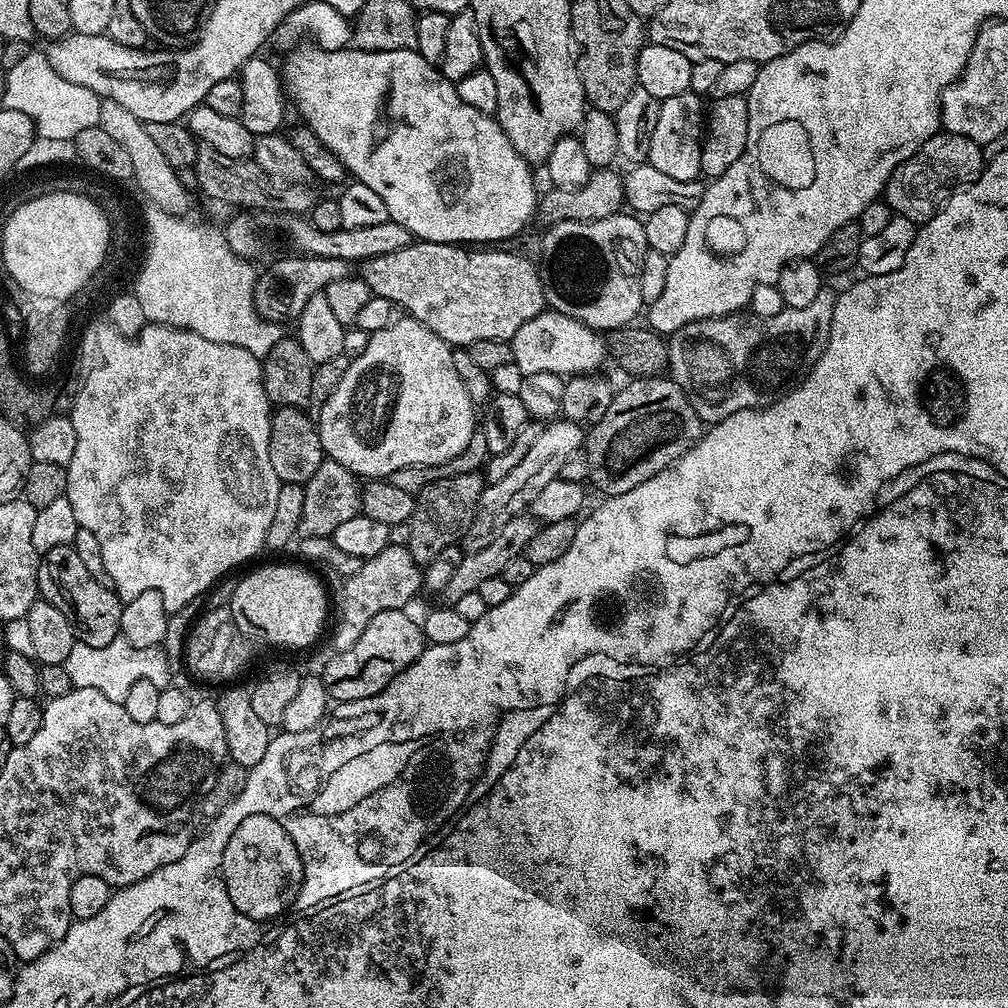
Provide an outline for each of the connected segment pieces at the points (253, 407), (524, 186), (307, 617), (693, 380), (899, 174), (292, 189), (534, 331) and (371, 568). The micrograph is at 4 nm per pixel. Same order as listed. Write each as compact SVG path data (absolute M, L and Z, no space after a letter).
M145 324L143 330L137 334L136 339L131 343L121 340L121 336L111 328L92 327L88 332L84 342L84 352L87 355L87 372L85 382L88 384L88 496L66 496L73 507L74 515L77 518L79 527L90 530L94 538L98 538L98 546L102 546L102 562L108 575L111 587L114 589L121 601L127 602L138 598L146 590L154 590L162 596L162 602L170 614L176 614L187 606L191 600L196 600L215 580L220 580L227 574L231 568L236 568L239 564L244 564L247 560L255 558L259 552L265 551L264 543L266 542L266 530L270 526L270 521L274 518L274 506L278 502L278 490L280 489L280 479L278 474L274 474L274 465L270 463L270 422L274 411L273 405L268 402L268 395L264 389L264 370L262 367L261 357L250 354L250 350L242 350L238 346L230 346L222 342L210 342L210 338L202 338L202 334L194 334L185 328L171 328L165 324Z
M315 46L297 47L295 50L287 53L288 61L282 64L282 83L286 89L287 99L294 107L300 111L303 123L330 150L340 159L344 169L348 171L349 177L355 183L362 186L370 186L370 190L375 190L386 202L388 219L398 222L398 226L406 226L406 230L417 241L427 242L429 244L458 244L461 246L496 246L501 242L507 242L513 236L525 231L528 224L533 222L537 215L538 191L536 192L536 180L532 177L534 172L533 165L514 150L510 138L500 129L499 122L496 121L489 113L474 110L474 106L466 106L462 98L458 98L458 90L453 81L447 80L440 73L437 65L426 62L422 54L415 48L410 50L362 50L355 46L339 48L333 52L327 52Z
M264 564L253 572L248 572L236 584L232 592L232 601L226 604L228 613L234 618L234 626L242 635L265 640L276 648L308 648L320 636L324 628L324 619L329 619L328 592L311 567L296 564Z
M820 288L818 298L814 298L810 306L785 307L769 320L751 314L716 316L712 320L690 322L671 333L667 375L683 390L690 406L694 406L705 425L717 424L742 410L765 408L775 400L782 399L812 371L830 338L830 322L834 318L837 297L837 293L831 292L830 288Z
M941 130L931 136L905 164L894 170L888 185L884 187L882 200L895 215L923 222L943 208L953 192L966 184L973 184L985 167L981 145L975 144L970 138Z
M200 144L194 165L197 174L197 189L204 191L212 200L229 204L232 210L256 210L265 208L268 212L283 214L308 214L318 199L318 193L307 183L277 186L271 176L261 170L252 158L247 160L226 159L218 150Z
M545 310L530 322L524 323L518 334L511 338L512 363L522 370L526 377L532 374L554 374L563 378L583 376L600 370L608 356L605 337L599 331L582 322L578 318L570 318L561 312Z
M389 544L374 558L363 561L359 570L353 576L347 577L340 588L340 605L335 605L334 620L336 616L336 629L332 632L333 649L336 652L350 650L358 638L374 622L374 617L382 614L382 610L404 608L419 593L422 588L422 568L414 562L403 544Z

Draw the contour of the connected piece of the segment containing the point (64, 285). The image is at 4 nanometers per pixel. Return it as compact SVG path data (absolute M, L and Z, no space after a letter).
M70 193L69 196L49 196L46 202L38 202L37 204L28 204L21 212L18 212L16 216L10 217L6 222L6 235L8 235L8 252L5 254L5 271L11 273L14 282L22 290L29 293L31 296L36 296L41 299L48 299L53 294L67 294L72 292L72 288L75 284L82 284L91 281L96 271L100 268L100 264L104 259L101 257L101 253L104 252L104 244L110 240L112 234L112 228L101 207L96 206L92 208L93 201L88 198L78 198L74 193Z

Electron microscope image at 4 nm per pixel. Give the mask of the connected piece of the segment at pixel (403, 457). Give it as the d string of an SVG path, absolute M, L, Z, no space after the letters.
M402 318L394 322L394 326L386 326L386 330L378 330L369 335L366 350L362 354L351 357L351 364L346 374L342 374L342 382L338 382L338 390L330 394L330 398L318 409L318 427L320 441L324 447L325 457L334 462L342 462L346 470L350 470L357 478L386 478L394 474L399 468L431 468L433 466L447 465L447 460L463 457L470 438L478 430L478 412L472 403L470 394L466 394L462 386L462 378L458 378L458 370L454 370L453 349L443 340L438 338L424 324L411 318Z

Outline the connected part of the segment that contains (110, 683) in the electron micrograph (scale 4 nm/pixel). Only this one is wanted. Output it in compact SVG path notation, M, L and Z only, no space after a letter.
M118 635L106 647L90 647L77 641L63 668L73 687L94 689L105 694L111 701L123 703L130 683L139 679L150 680L158 689L169 689L174 676L166 676L172 670L171 663L164 661L161 647L134 647Z

